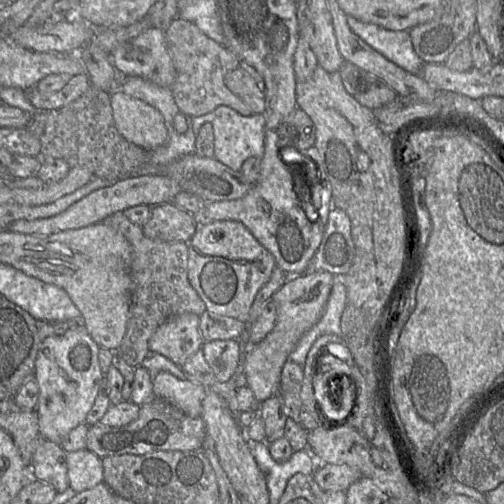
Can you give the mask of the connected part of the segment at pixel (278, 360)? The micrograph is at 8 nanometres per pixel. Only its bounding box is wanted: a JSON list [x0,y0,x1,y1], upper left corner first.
[242,272,334,403]

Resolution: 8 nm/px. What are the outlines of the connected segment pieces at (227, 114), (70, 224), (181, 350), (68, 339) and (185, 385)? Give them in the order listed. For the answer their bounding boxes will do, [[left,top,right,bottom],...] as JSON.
[[192,106,265,171],[6,175,182,236],[149,313,202,366],[33,320,104,445],[153,371,207,417]]

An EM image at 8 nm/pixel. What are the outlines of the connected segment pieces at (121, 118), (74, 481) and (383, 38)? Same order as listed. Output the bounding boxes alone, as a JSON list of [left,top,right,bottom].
[[110,89,168,151],[67,449,103,493],[346,16,424,75]]

